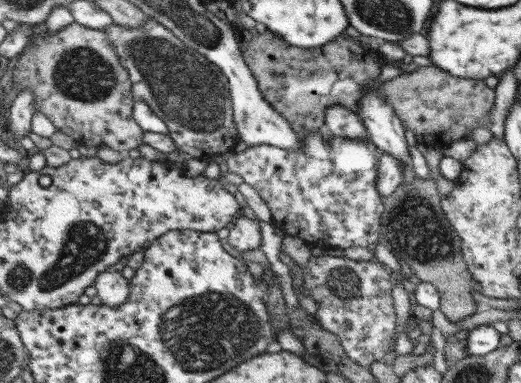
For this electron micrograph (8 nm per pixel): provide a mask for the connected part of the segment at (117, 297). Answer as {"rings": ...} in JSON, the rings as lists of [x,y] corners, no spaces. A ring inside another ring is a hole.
{"rings":[[[114,269],[101,273],[94,286],[102,303],[113,308],[123,306],[131,296],[130,280]]]}

